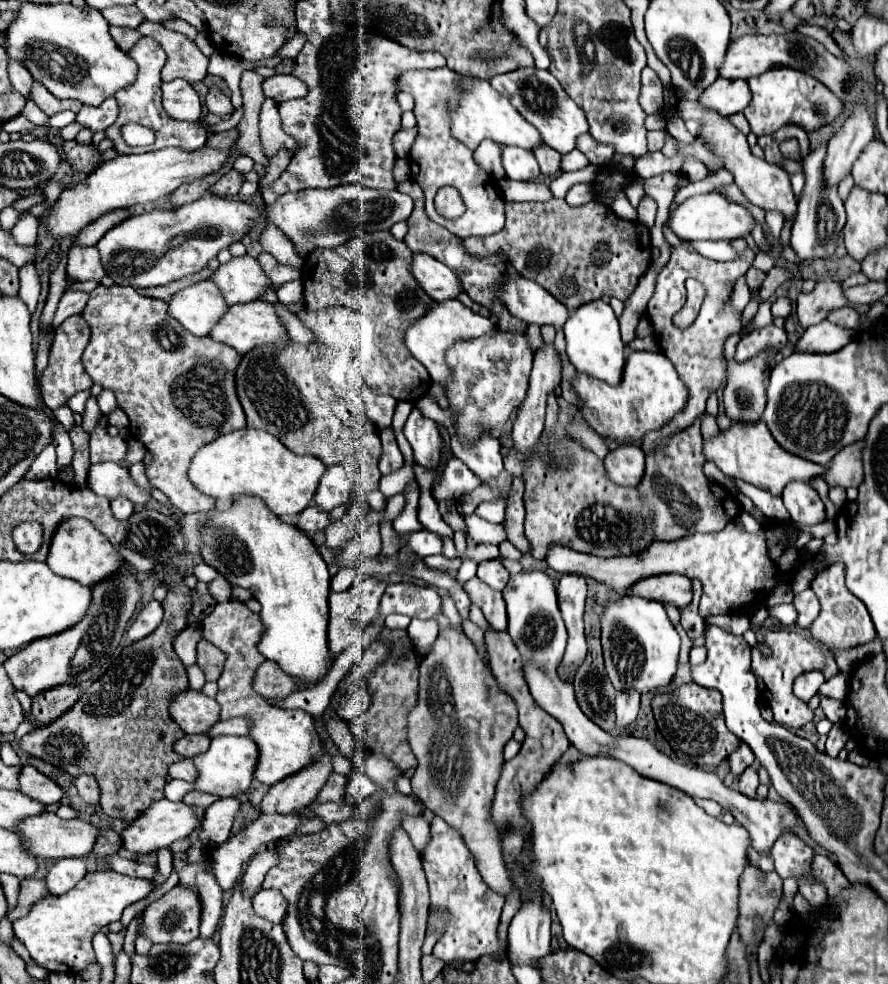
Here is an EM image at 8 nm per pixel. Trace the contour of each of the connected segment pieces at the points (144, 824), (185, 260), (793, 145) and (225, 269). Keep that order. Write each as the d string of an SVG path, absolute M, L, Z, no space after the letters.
M165 798L165 800L155 802L149 810L145 810L139 820L135 820L127 828L123 828L121 840L123 840L123 848L133 854L151 854L161 848L169 848L175 840L189 836L195 828L197 828L195 812L183 802L169 802Z
M207 194L175 210L151 210L123 220L97 242L97 250L105 274L115 284L133 288L163 286L201 272L219 250L241 240L253 228L257 216L255 206Z
M783 140L783 142L781 142L781 152L783 152L783 156L787 156L787 158L791 158L791 160L799 160L799 158L801 158L797 140Z
M247 254L221 264L213 270L211 280L217 284L227 304L257 300L265 288L271 288L259 262Z

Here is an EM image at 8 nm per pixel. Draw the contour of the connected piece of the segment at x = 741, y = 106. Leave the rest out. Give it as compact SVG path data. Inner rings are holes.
M717 78L699 96L699 104L705 110L717 112L719 116L731 116L731 114L743 112L749 102L751 102L751 90L745 80Z

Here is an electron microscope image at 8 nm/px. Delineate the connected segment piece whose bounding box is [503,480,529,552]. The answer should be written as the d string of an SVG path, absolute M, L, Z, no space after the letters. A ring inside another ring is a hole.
M513 480L513 496L507 502L507 510L505 510L505 532L507 532L507 540L521 552L529 552L529 544L523 536L523 516L525 516L525 508L523 508L523 480Z

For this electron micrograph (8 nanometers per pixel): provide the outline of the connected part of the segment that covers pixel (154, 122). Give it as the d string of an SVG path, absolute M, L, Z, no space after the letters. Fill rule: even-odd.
M141 36L141 40L137 40L137 44L127 52L129 58L135 60L137 64L137 80L133 84L129 84L129 88L123 88L121 92L117 92L117 102L119 102L119 116L115 120L113 126L109 126L105 130L107 138L113 140L115 144L115 150L121 152L121 154L139 154L148 151L161 150L161 148L169 148L169 146L179 146L179 148L185 148L185 150L191 150L191 148L201 148L207 140L207 132L205 128L199 128L199 124L195 122L179 122L179 120L173 120L171 116L165 114L163 106L161 106L161 68L167 60L163 48L149 36ZM125 122L137 122L137 124L143 124L147 128L151 128L155 132L155 144L153 146L145 147L131 147L127 146L119 134L119 128L125 124Z

